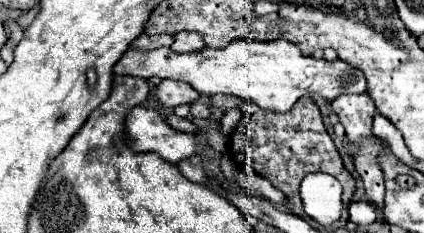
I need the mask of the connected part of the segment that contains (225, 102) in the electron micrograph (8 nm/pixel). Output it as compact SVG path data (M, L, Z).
M215 95L215 97L211 97L211 101L213 101L215 107L221 107L223 111L243 105L243 99L237 99L237 97L233 97L233 95Z

